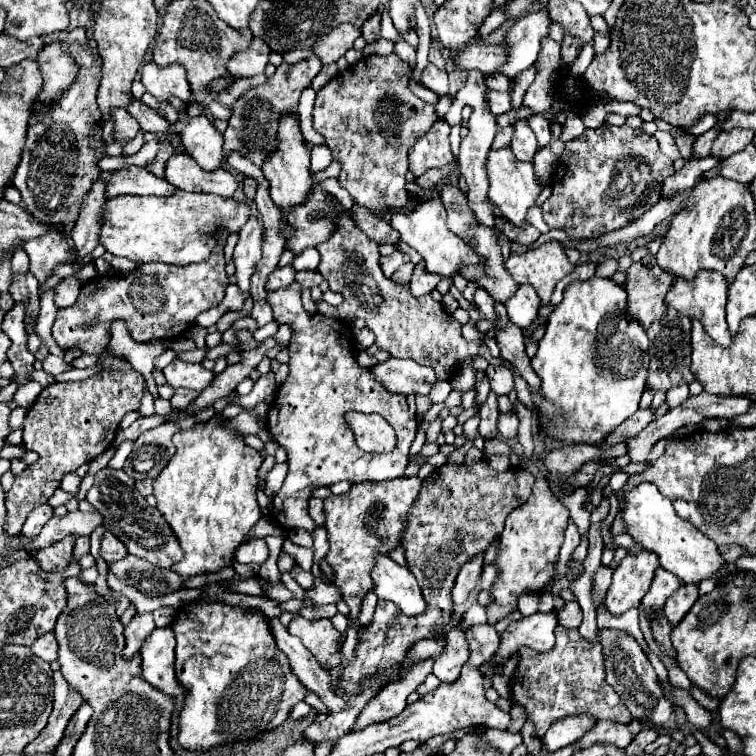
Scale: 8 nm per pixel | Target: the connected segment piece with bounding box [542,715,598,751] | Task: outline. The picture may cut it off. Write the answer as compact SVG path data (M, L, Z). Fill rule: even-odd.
M572 715L560 721L554 721L542 743L548 751L558 751L566 745L576 743L584 733L588 733L598 721L592 715Z

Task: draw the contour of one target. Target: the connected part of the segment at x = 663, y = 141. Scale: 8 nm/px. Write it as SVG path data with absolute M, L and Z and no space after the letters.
M656 131L656 139L658 139L658 145L660 145L660 151L662 151L666 157L670 157L672 161L680 159L680 151L678 151L678 147L676 147L676 143L674 143L674 137L672 137L670 133Z

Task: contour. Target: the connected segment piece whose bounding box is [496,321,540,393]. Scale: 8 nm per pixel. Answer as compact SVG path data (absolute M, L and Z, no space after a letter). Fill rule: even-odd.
M510 321L506 329L496 327L496 341L500 347L500 355L520 373L520 377L528 383L530 393L538 393L540 389L540 377L534 373L530 359L526 355L524 347L524 337L522 331Z

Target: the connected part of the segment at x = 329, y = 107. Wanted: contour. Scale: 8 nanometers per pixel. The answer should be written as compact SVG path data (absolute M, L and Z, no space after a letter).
M396 53L388 57L362 57L346 71L332 77L316 95L316 105L312 111L314 129L324 137L332 151L334 161L340 161L342 171L338 183L352 195L354 203L368 209L370 213L388 213L390 209L406 209L408 191L404 175L408 171L408 149L416 139L428 133L434 121L438 121L434 107L418 99L408 87L410 65L404 63Z

